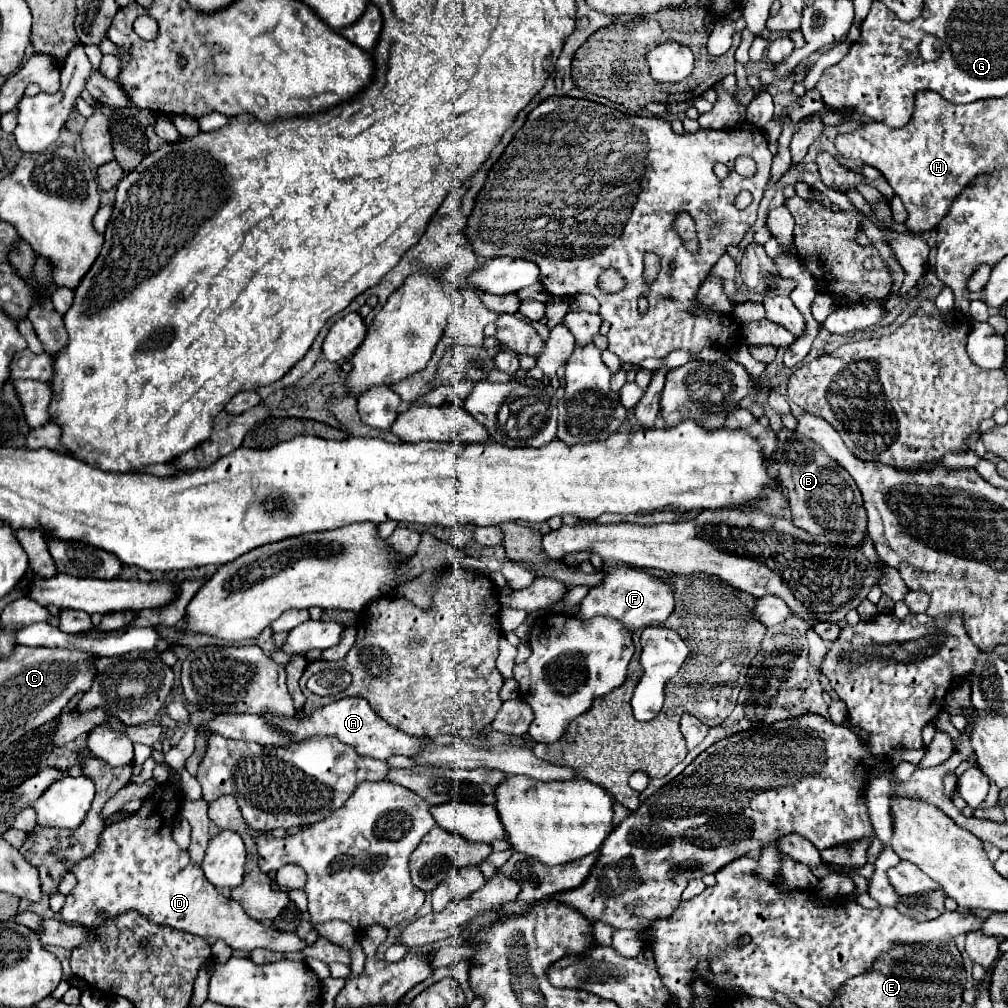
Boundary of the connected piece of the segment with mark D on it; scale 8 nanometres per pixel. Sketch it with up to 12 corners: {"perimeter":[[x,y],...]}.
{"perimeter":[[158,784],[68,868],[62,920],[128,910],[234,950],[282,954],[298,934],[248,918],[172,840]]}

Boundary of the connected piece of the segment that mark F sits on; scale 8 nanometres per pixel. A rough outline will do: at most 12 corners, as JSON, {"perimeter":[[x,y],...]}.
{"perimeter":[[604,560],[578,614],[612,616],[634,632],[664,624],[674,590],[662,578]]}

